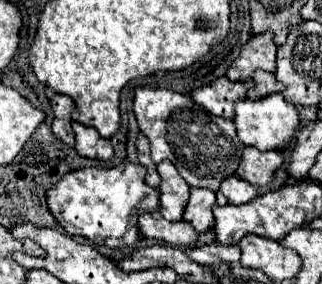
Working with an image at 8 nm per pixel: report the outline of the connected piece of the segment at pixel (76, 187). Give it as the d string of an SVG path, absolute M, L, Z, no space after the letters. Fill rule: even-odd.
M124 161L116 167L76 169L76 173L68 173L68 177L64 177L64 181L60 181L60 185L54 185L48 191L48 209L70 235L80 235L96 245L102 243L112 249L134 247L136 241L140 239L140 231L136 225L138 211L158 211L160 209L160 203L158 203L160 193L158 193L158 189L148 187L144 183L144 175L146 175L146 169L142 165L130 163L130 161Z

